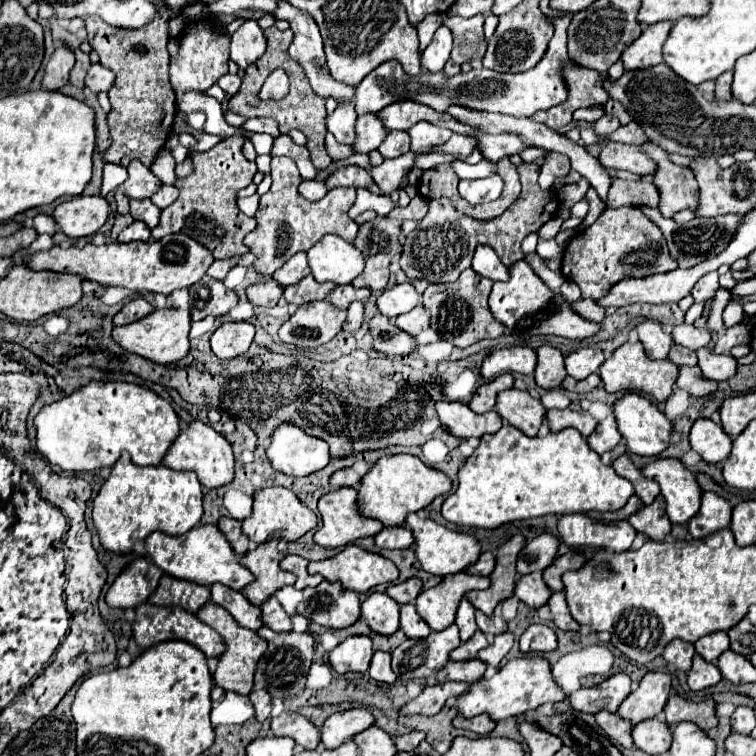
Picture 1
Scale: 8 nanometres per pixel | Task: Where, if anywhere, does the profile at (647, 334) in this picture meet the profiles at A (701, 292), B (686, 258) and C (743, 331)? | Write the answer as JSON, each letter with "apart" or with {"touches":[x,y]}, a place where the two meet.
{"A":"apart","B":"apart","C":"apart"}

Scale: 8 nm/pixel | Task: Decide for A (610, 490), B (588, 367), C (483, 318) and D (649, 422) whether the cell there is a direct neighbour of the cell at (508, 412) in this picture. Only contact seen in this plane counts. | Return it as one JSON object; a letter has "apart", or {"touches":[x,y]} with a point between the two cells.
{"A":{"touches":[520,430]},"B":"apart","C":"apart","D":"apart"}

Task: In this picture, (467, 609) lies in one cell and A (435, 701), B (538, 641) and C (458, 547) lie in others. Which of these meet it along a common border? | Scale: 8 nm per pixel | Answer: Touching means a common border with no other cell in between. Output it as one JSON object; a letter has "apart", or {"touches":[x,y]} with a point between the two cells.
{"A":"apart","B":"apart","C":"apart"}

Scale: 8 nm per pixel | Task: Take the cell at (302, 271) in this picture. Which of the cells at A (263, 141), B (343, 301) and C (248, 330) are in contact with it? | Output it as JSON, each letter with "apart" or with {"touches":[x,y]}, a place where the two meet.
{"A":"apart","B":"apart","C":"apart"}

